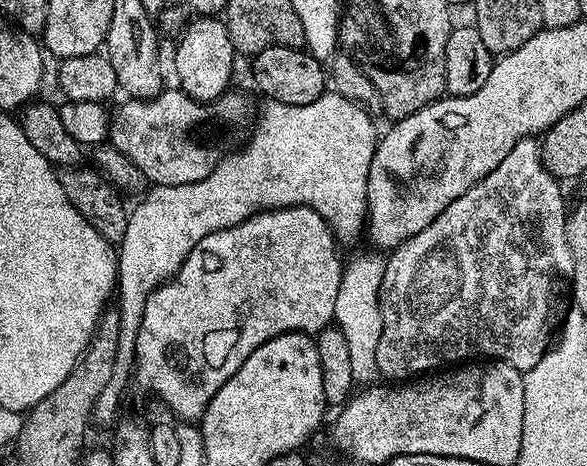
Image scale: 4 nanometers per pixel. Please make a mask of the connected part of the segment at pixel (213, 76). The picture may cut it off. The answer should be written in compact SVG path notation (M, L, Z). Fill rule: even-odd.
M202 16L193 19L179 33L176 44L176 80L180 91L195 100L216 100L229 91L232 67L238 61L238 53L230 42L223 19Z

